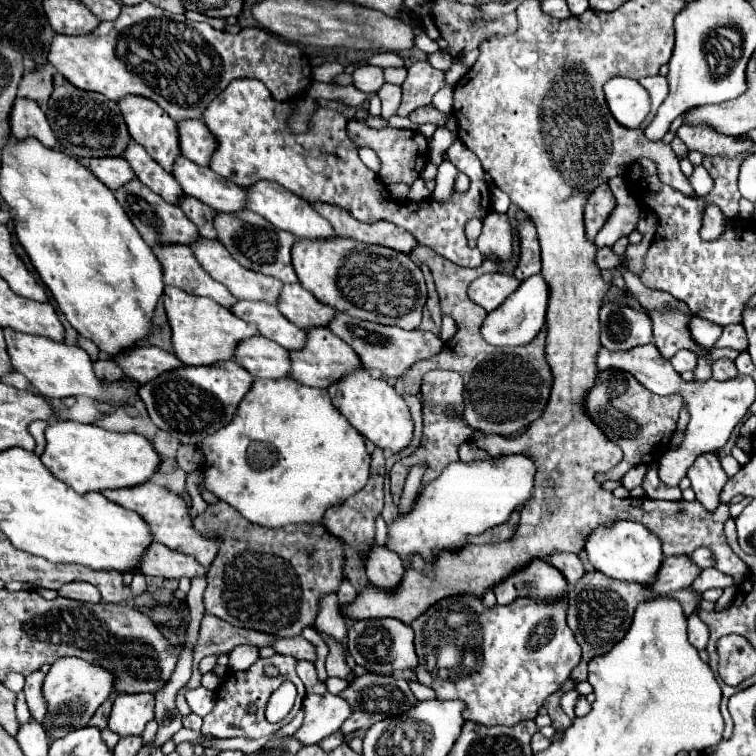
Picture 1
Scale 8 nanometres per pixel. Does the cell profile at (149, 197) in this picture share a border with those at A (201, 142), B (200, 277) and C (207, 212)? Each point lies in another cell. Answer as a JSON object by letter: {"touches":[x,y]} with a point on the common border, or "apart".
{"A":"apart","B":{"touches":[170,243]},"C":{"touches":[189,219]}}

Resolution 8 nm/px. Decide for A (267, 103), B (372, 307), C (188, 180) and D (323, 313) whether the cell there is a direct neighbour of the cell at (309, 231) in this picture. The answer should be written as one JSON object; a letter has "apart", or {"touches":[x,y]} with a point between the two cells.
{"A":{"touches":[281,186]},"B":{"touches":[316,238]},"C":{"touches":[246,197]},"D":"apart"}

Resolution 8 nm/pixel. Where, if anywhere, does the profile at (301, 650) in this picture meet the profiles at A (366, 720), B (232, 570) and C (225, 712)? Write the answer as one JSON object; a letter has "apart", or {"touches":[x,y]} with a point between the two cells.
{"A":"apart","B":{"touches":[289,637]},"C":{"touches":[288,655]}}

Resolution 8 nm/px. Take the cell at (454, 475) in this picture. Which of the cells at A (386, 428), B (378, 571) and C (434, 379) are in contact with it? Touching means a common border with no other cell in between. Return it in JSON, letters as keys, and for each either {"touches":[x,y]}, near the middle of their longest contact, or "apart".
{"A":"apart","B":{"touches":[395,552]},"C":{"touches":[440,472]}}

